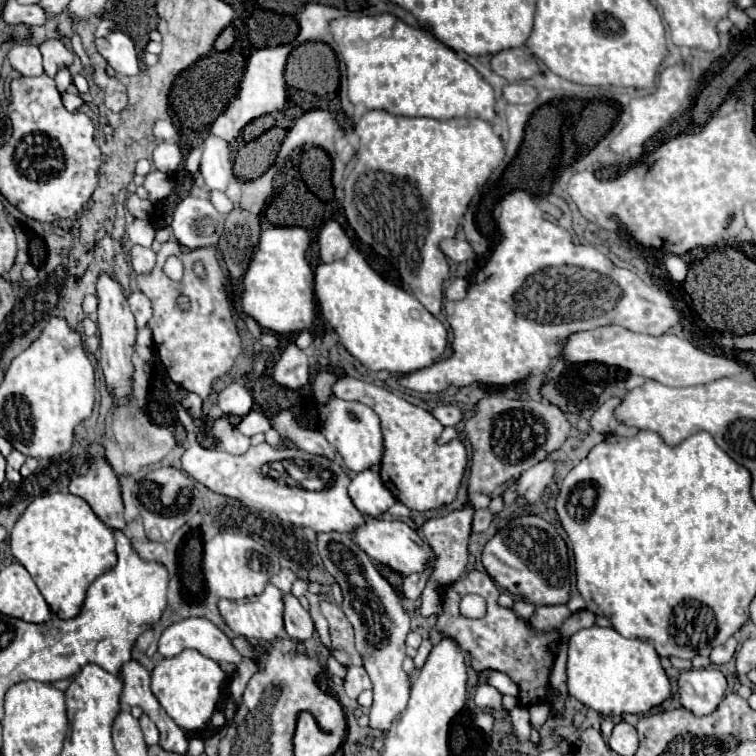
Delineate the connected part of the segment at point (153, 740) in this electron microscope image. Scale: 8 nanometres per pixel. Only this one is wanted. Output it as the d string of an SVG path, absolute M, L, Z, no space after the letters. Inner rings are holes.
M141 715L141 717L139 717L139 723L141 723L143 735L145 735L145 743L147 743L147 745L157 745L157 741L159 741L159 731L157 731L155 723L153 723L147 715Z

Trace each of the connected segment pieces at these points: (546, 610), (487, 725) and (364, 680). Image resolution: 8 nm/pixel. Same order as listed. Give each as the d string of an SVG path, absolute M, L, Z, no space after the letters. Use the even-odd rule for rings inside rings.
M567 605L537 607L537 611L535 611L533 617L529 619L529 623L531 623L535 629L541 629L541 631L553 631L553 629L557 629L569 615L571 615L571 611L567 609Z
M481 711L474 717L474 723L477 727L481 727L485 733L490 733L494 725L494 717L490 712Z
M347 667L347 675L345 675L345 681L343 681L343 687L345 687L345 693L351 699L357 699L359 693L365 691L365 689L373 689L371 679L367 677L367 671L363 667Z

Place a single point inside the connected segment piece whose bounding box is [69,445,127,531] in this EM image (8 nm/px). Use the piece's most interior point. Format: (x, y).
(100, 487)

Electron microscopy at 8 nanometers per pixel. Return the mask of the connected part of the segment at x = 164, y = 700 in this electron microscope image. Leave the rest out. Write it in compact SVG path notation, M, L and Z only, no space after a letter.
M185 649L171 659L163 659L151 671L151 691L183 731L197 731L203 729L215 713L221 696L221 684L226 678L213 659L201 655L195 649Z

